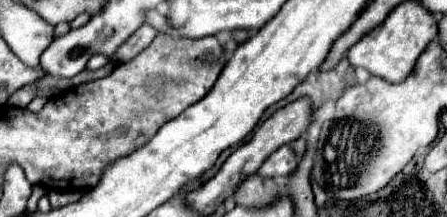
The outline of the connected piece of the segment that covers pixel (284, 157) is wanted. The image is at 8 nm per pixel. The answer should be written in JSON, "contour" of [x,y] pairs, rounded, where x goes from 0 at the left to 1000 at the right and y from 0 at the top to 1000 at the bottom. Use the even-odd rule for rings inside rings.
{"contour":[[[626,673],[609,728],[600,728],[600,747],[591,747],[577,783],[582,811],[600,811],[600,820],[617,820],[617,811],[649,811],[667,765],[667,728],[653,710],[653,673]]]}

